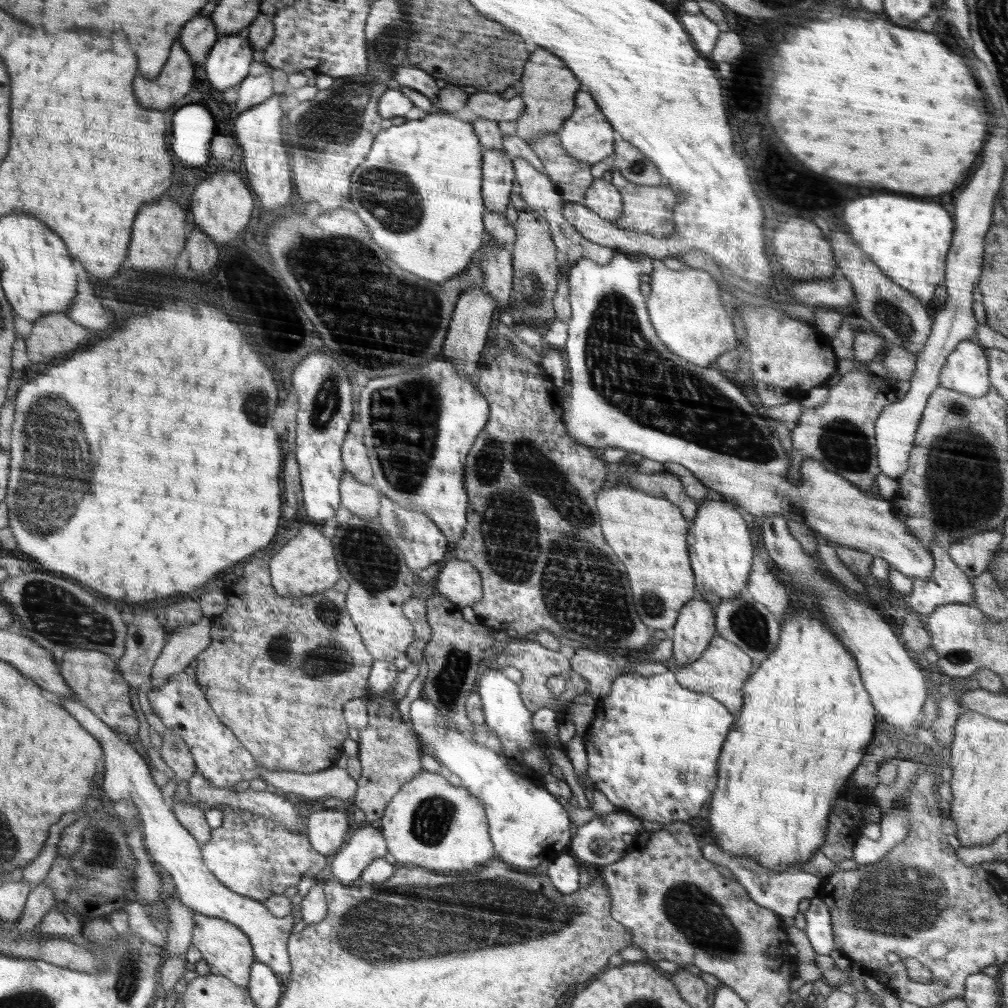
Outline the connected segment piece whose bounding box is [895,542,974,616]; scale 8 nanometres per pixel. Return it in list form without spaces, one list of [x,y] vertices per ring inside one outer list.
[[[933,542],[931,544],[931,555],[935,565],[930,578],[919,579],[911,578],[912,593],[907,595],[898,594],[895,596],[897,605],[903,606],[905,609],[913,610],[920,615],[927,616],[936,610],[937,606],[952,603],[969,603],[973,602],[974,587],[973,581],[969,579],[959,566],[949,557],[948,551],[943,546]]]

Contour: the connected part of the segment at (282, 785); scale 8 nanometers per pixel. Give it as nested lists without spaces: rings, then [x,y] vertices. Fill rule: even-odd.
[[[258,762],[256,766],[258,779],[292,798],[302,795],[310,800],[323,800],[330,796],[353,799],[357,792],[357,781],[348,775],[346,769],[337,766],[308,775],[293,771],[268,771]]]

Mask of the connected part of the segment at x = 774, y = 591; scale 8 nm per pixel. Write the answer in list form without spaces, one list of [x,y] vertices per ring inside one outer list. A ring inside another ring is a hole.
[[[751,571],[748,584],[745,586],[751,597],[763,604],[772,614],[781,616],[788,608],[788,594],[776,575],[770,572],[758,573]]]

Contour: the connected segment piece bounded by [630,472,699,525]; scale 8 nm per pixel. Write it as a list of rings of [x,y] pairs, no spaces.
[[[632,472],[630,486],[636,490],[646,491],[651,495],[659,495],[675,503],[676,506],[681,508],[683,517],[687,520],[688,524],[691,525],[695,520],[699,505],[695,503],[693,498],[686,495],[684,486],[677,475],[667,472],[656,474]]]

